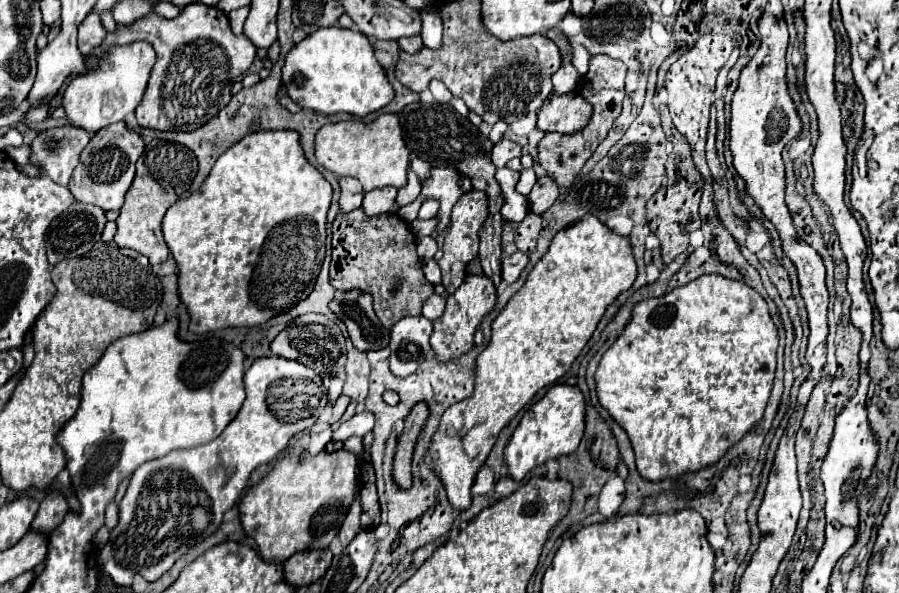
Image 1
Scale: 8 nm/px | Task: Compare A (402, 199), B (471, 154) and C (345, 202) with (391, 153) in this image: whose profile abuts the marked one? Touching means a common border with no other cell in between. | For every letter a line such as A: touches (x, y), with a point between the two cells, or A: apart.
A: touches (407, 178)
B: touches (402, 135)
C: touches (354, 178)

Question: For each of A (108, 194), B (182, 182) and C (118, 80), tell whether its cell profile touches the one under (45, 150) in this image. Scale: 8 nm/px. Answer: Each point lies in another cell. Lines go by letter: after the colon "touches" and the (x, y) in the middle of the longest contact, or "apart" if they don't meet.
A: touches (78, 161)
B: apart
C: touches (80, 126)

